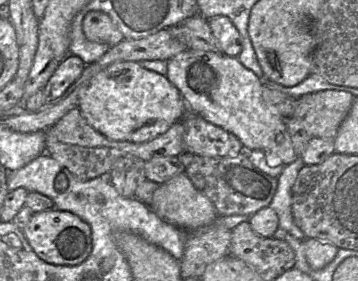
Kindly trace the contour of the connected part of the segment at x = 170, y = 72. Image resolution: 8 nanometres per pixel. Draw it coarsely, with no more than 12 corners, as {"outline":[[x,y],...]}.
{"outline":[[186,49],[166,77],[247,150],[297,158],[286,119],[237,57]]}

